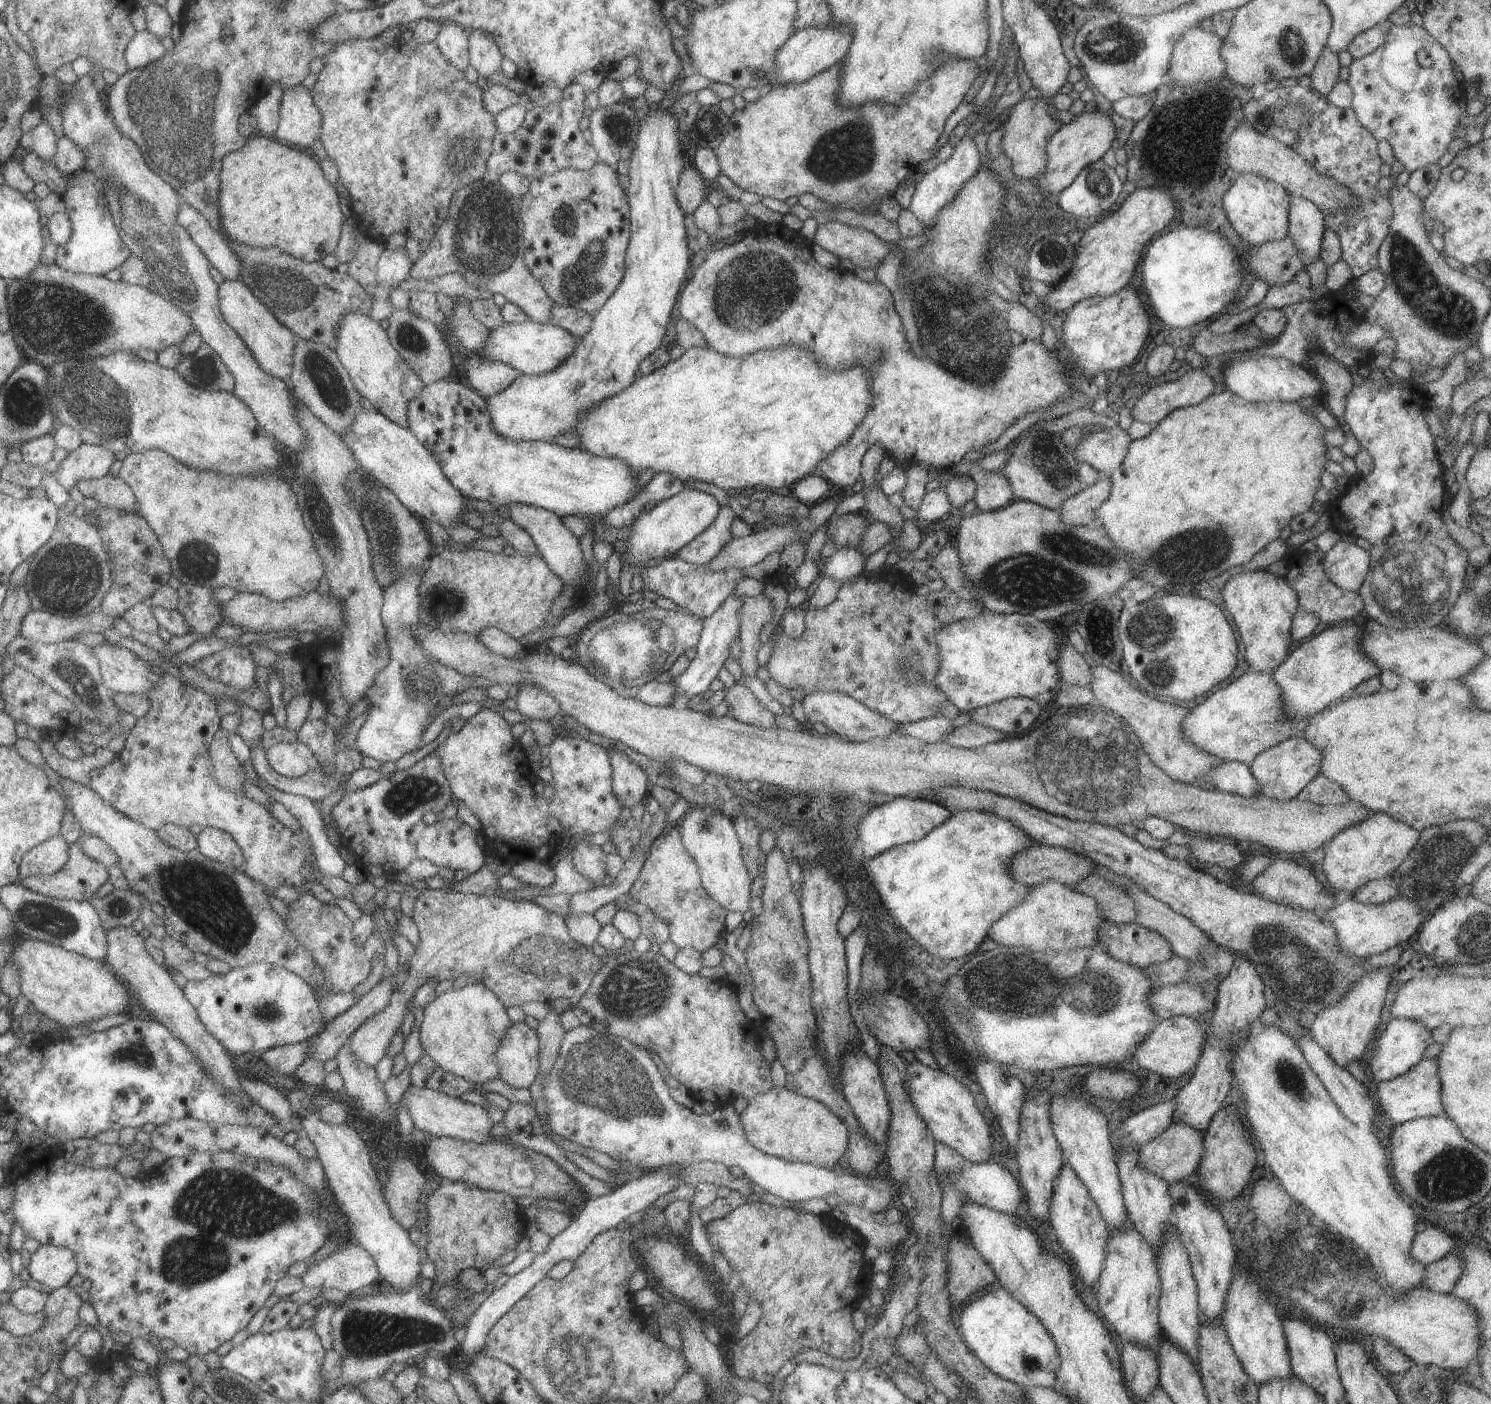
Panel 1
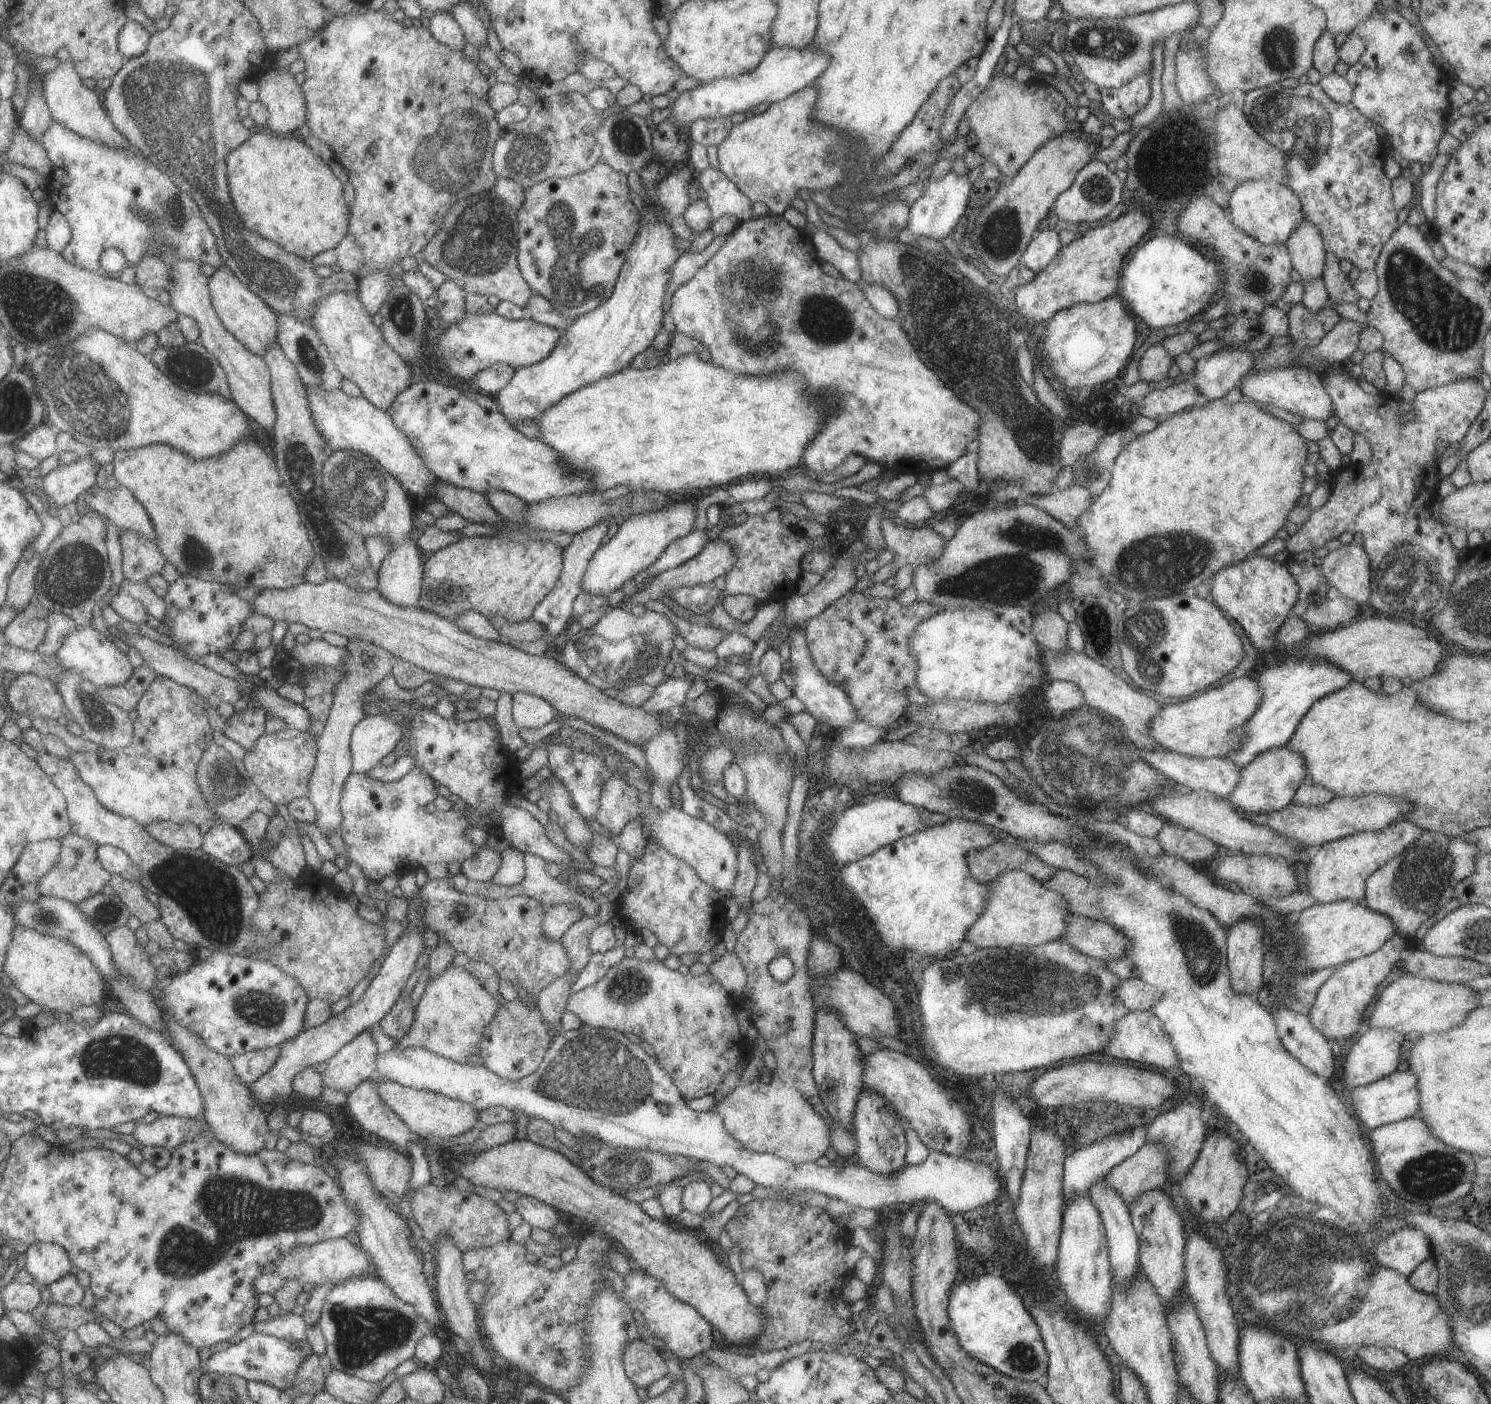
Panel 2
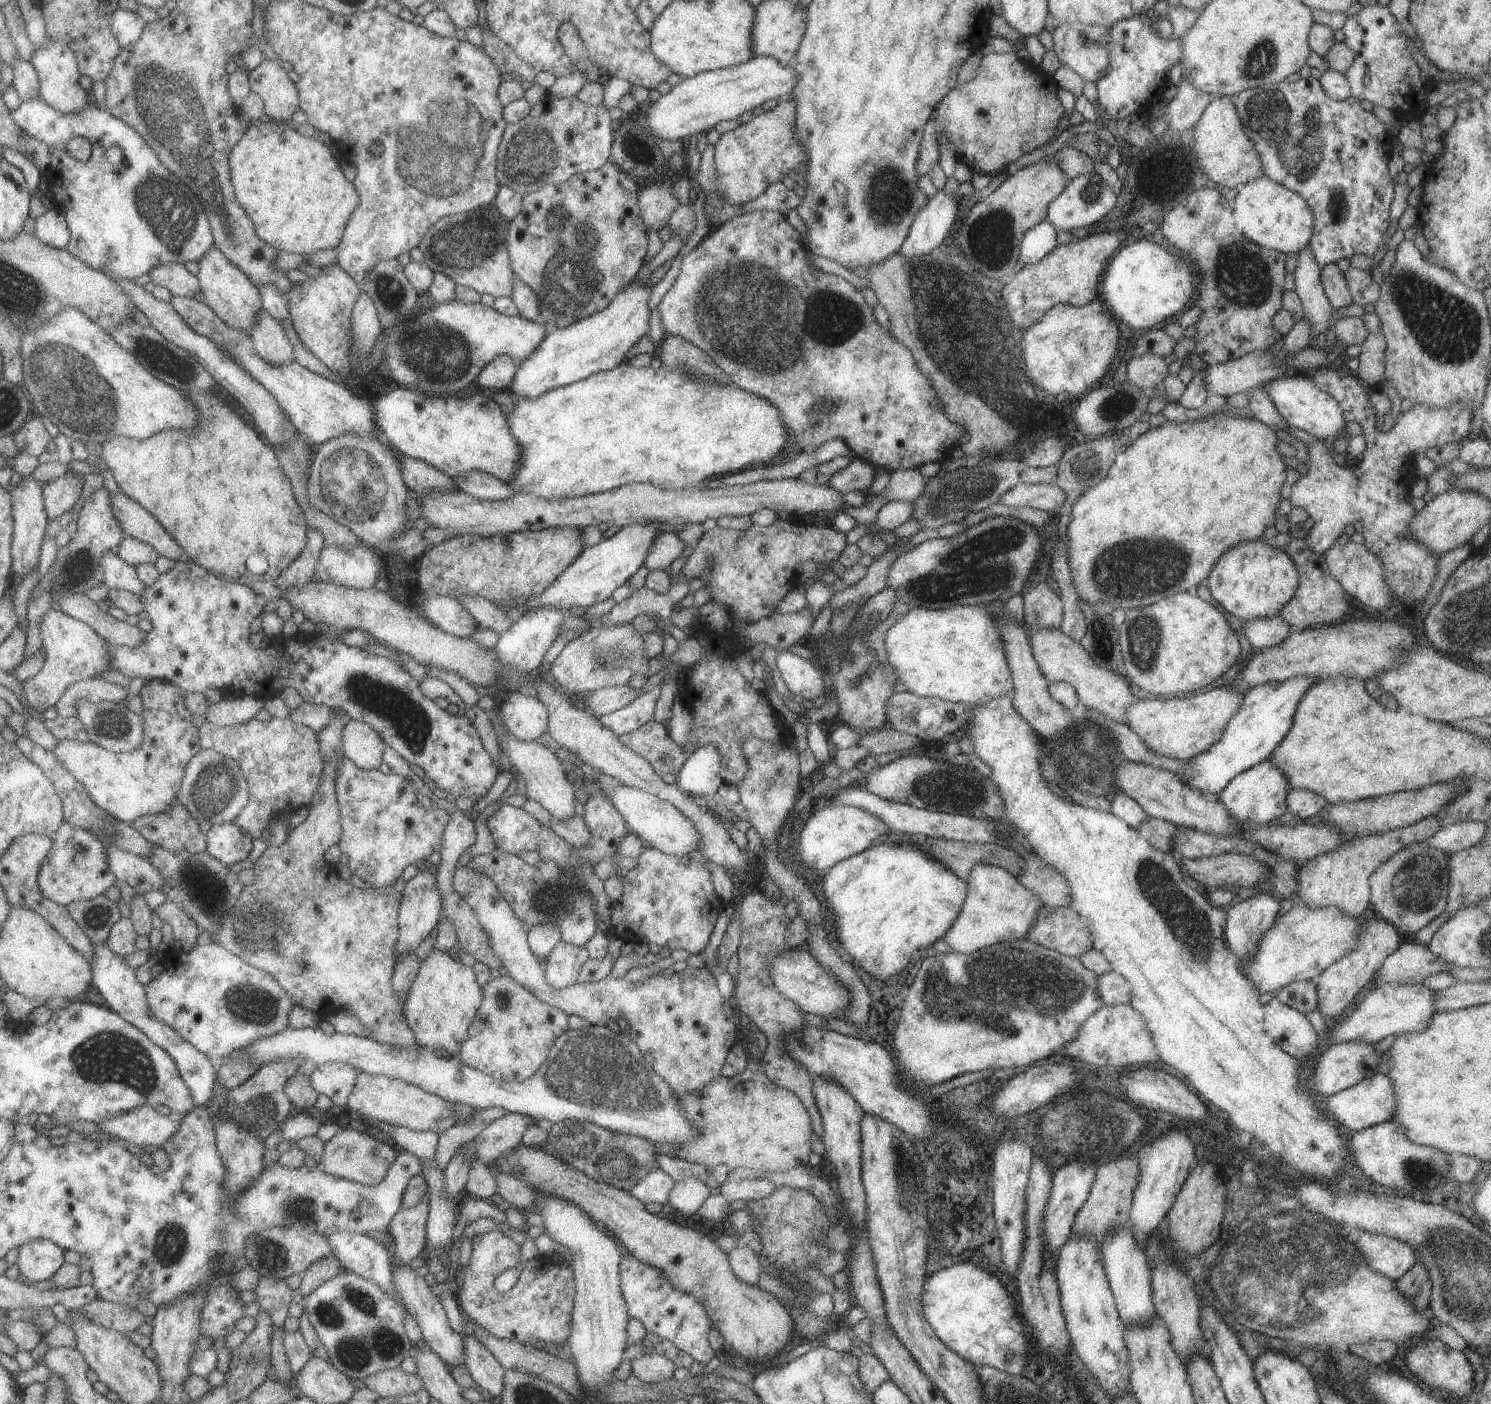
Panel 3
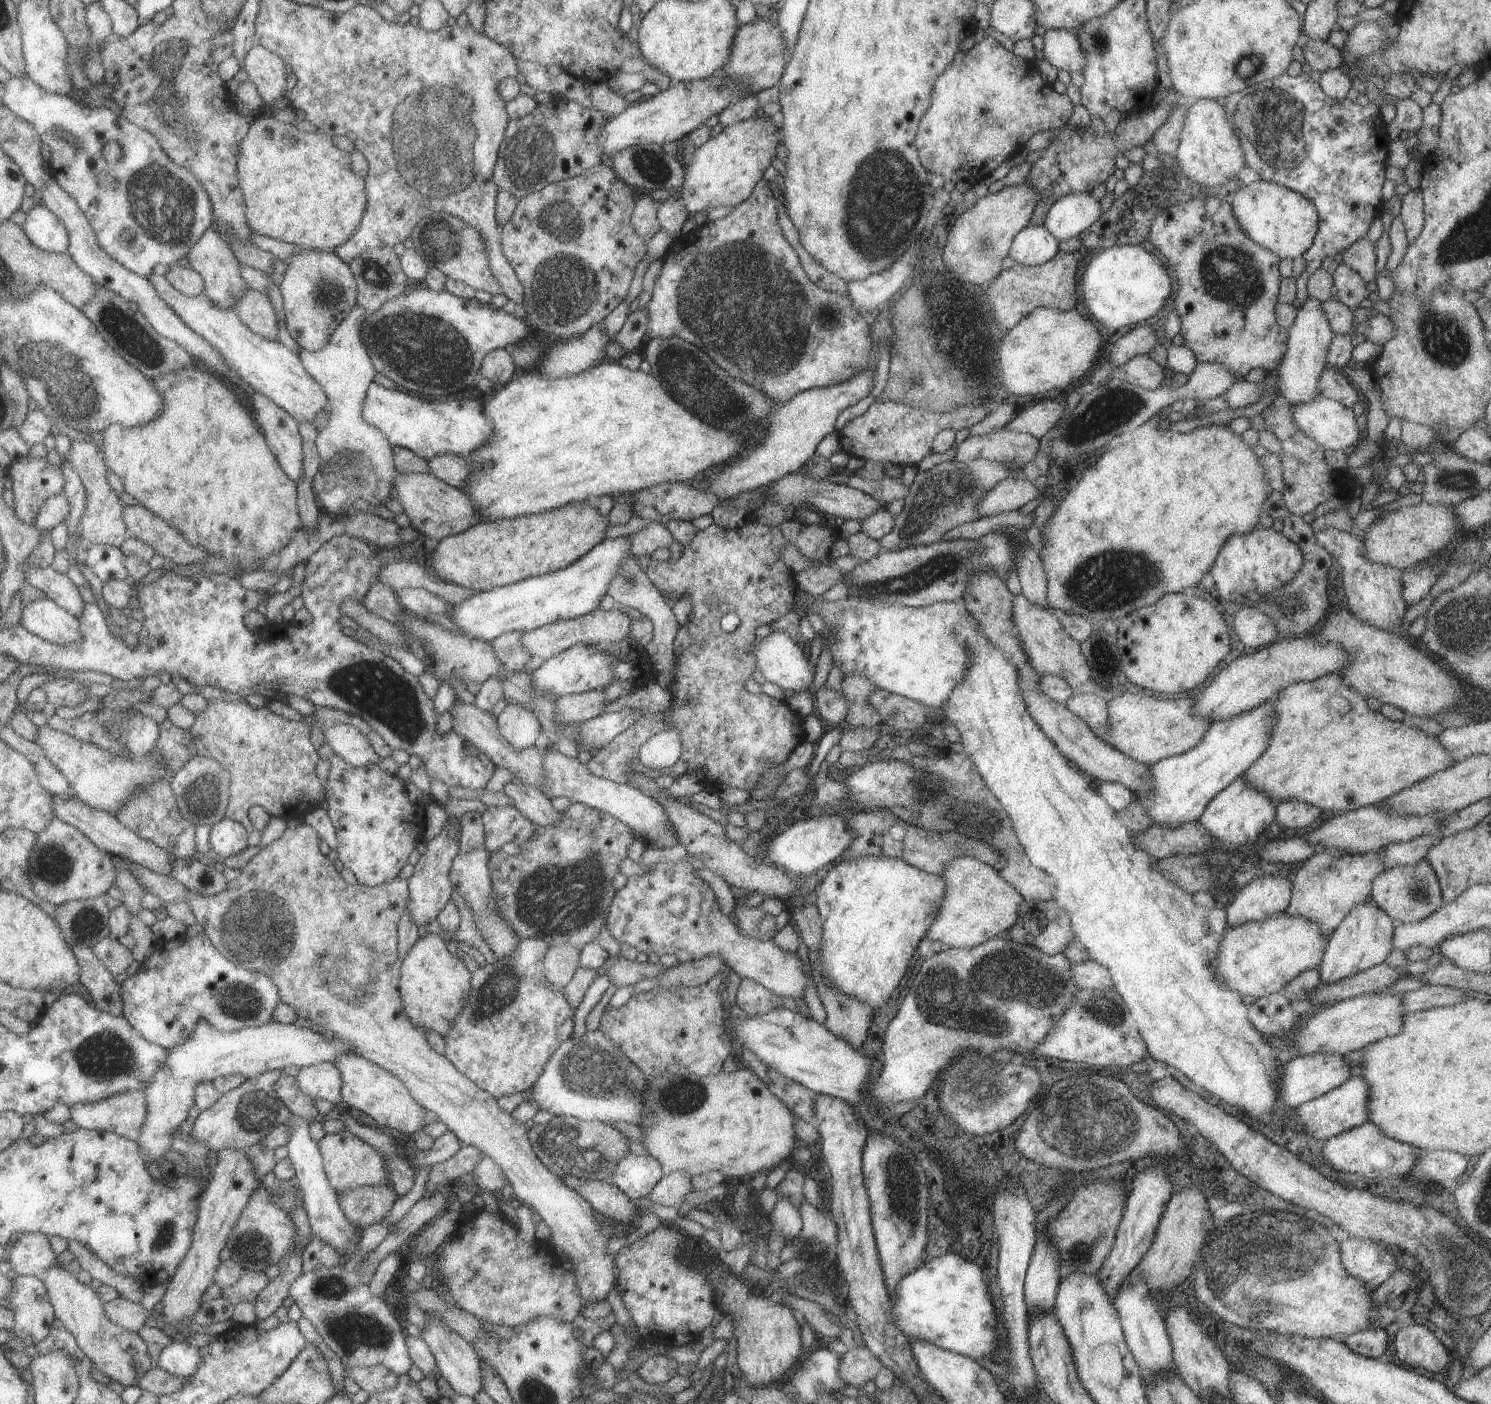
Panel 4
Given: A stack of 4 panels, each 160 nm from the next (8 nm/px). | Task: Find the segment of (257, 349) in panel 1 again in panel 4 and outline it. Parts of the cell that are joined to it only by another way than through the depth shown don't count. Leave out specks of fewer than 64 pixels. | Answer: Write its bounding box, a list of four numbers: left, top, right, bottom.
[186,227,247,308]

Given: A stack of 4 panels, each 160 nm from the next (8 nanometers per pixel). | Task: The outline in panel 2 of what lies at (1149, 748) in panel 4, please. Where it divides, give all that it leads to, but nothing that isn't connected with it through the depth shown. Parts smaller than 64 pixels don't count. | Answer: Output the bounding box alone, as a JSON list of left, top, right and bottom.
[1150,674,1262,758]

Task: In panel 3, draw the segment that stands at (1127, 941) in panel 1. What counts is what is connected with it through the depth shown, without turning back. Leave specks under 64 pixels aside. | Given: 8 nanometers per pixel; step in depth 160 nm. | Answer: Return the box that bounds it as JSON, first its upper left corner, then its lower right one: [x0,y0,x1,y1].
[1027,906,1093,958]

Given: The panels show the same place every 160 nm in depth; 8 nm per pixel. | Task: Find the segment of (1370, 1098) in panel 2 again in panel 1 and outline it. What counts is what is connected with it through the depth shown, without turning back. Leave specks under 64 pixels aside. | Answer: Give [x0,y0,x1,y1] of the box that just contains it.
[1372,1058,1445,1125]

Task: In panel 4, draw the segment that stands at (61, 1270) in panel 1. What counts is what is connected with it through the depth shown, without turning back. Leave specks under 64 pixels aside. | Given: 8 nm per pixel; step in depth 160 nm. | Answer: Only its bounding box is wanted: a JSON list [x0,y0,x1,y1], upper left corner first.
[9,1232,60,1281]

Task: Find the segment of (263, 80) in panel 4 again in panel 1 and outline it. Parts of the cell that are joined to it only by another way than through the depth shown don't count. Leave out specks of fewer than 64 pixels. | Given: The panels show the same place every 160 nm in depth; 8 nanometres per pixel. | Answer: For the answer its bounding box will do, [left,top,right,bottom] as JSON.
[274,85,323,152]

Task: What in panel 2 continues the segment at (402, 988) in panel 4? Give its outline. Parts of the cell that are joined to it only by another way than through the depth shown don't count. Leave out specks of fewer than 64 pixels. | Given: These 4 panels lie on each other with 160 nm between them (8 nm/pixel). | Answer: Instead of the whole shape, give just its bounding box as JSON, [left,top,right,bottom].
[396,962,499,1065]

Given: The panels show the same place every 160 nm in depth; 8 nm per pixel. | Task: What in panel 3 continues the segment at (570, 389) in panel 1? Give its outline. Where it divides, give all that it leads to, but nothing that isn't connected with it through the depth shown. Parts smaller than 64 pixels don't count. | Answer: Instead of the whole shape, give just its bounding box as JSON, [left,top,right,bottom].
[508,281,652,399]

